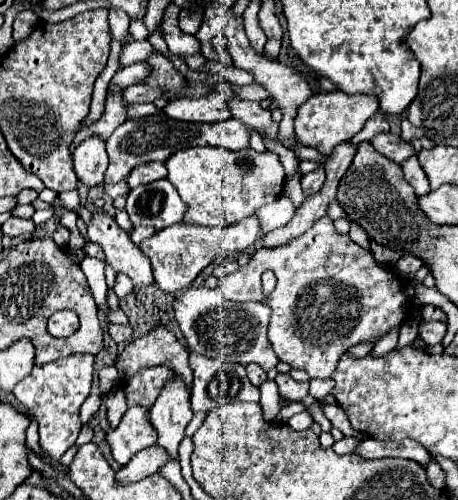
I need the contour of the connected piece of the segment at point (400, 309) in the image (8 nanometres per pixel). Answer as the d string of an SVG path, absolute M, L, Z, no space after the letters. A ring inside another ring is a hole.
M323 216L291 242L277 248L259 248L245 266L219 280L219 290L233 302L267 302L273 310L269 322L269 342L281 362L287 362L293 368L303 368L309 378L331 378L339 358L349 346L371 338L383 338L391 328L401 328L409 312L409 302L403 294L401 282L405 280L395 270L383 270L383 266L375 264L371 252L363 250L349 236L339 236L333 222ZM265 270L273 270L277 276L277 286L269 296L263 296L261 288L261 274Z

